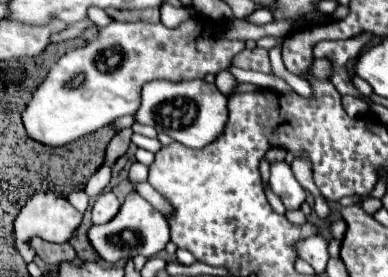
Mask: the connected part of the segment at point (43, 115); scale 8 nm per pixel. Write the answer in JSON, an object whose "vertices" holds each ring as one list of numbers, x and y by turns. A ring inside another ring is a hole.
{"vertices":[[202,16,182,22,178,28,166,28,164,24,148,22,110,22,106,28,100,28,96,40,88,46,66,52,48,72,40,88,32,94,32,100,22,112,22,124,28,136,46,146,64,146,78,140,80,136,92,134,102,126,108,126,112,120,124,114,134,114,140,106,140,90,146,82,152,80,194,80,204,78,206,74,216,74,226,70,232,58,244,50,244,42,226,40,214,34,216,26]]}

